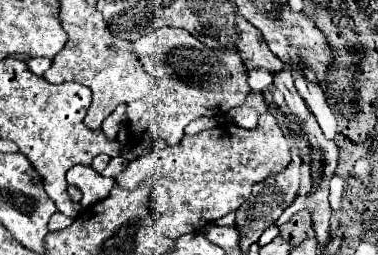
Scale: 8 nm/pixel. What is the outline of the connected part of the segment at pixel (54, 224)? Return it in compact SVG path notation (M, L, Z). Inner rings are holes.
M55 212L55 214L49 218L49 230L61 230L61 228L69 226L71 222L73 222L73 218L63 216L60 212Z

